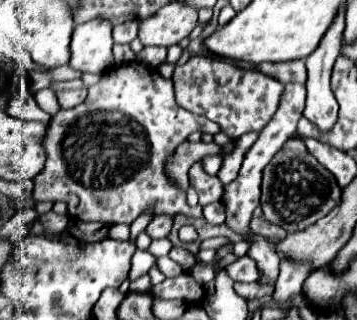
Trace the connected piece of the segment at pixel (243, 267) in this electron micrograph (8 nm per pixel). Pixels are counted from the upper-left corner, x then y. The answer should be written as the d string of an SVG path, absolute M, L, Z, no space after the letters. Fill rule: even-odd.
M251 256L237 258L235 262L231 262L227 266L227 272L233 280L239 280L239 282L257 282L259 280L259 268L255 268L255 260L251 260Z

